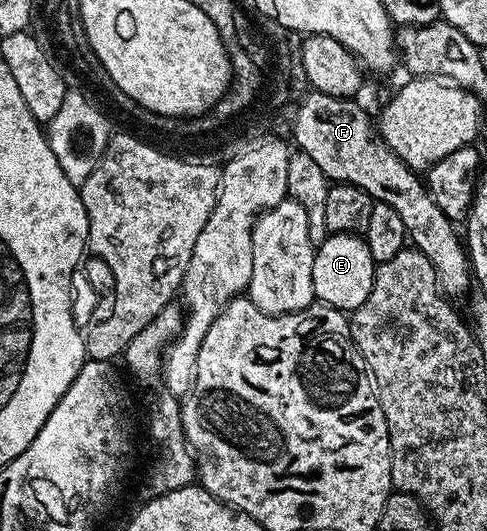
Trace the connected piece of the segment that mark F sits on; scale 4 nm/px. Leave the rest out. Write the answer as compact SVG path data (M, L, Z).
M310 90L308 94L297 104L292 112L293 118L293 139L296 150L307 153L307 157L311 157L315 161L315 165L319 165L319 169L323 169L323 173L333 183L350 183L359 189L363 189L379 203L391 205L391 209L395 209L395 213L399 213L399 218L403 221L407 232L407 239L416 250L423 253L423 257L427 257L427 261L431 261L431 265L435 265L435 275L437 284L441 286L442 292L446 296L465 295L469 291L469 283L471 287L471 264L467 254L466 246L457 237L454 220L448 219L443 213L443 209L439 209L439 205L435 205L435 201L429 196L429 188L423 182L422 176L418 172L412 171L390 149L385 142L382 141L380 134L375 130L375 123L369 120L369 115L363 108L357 104L356 98L350 97L331 97L327 93L319 93Z

